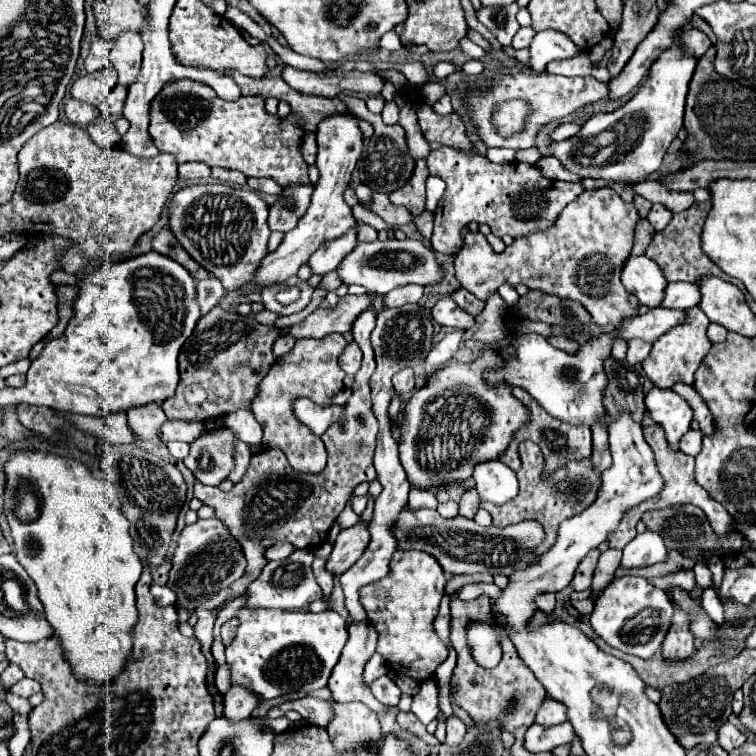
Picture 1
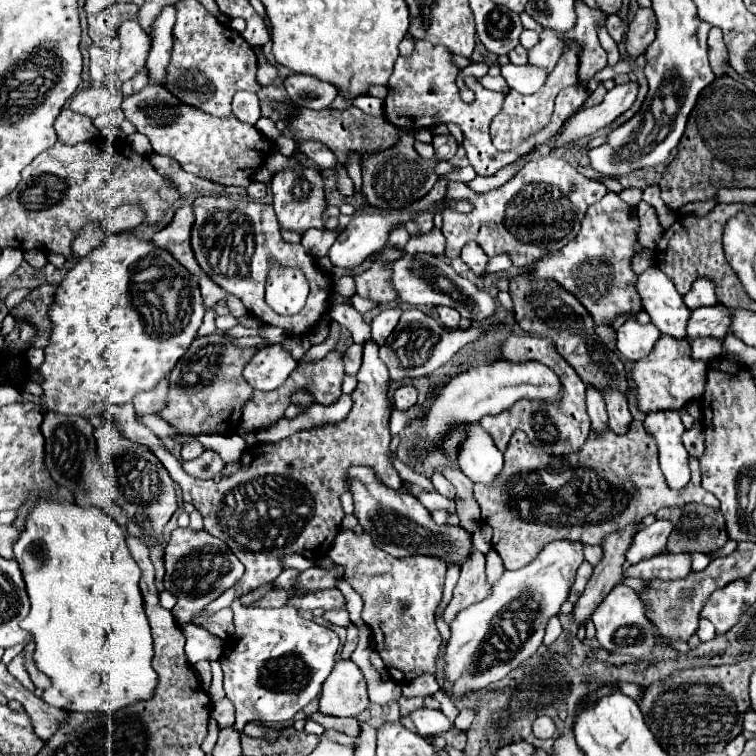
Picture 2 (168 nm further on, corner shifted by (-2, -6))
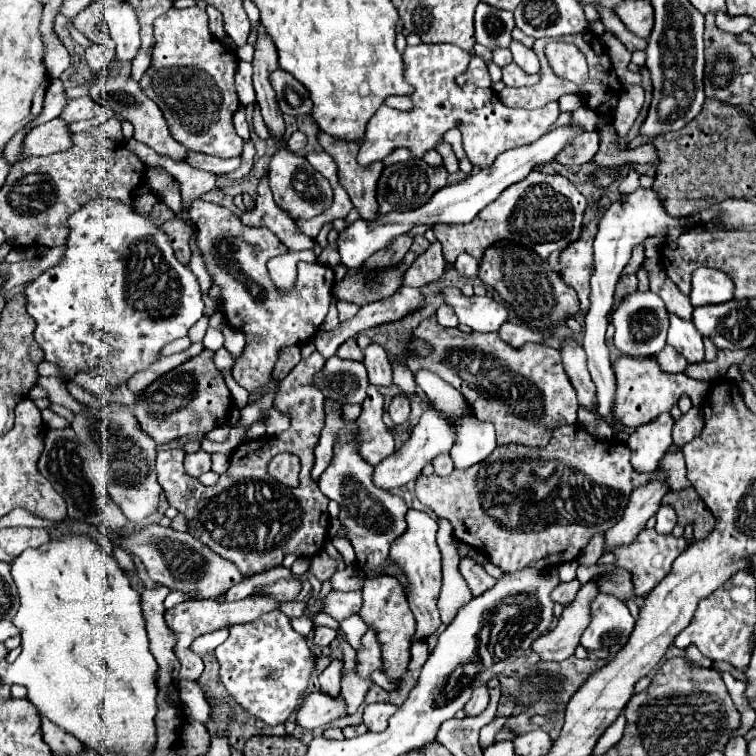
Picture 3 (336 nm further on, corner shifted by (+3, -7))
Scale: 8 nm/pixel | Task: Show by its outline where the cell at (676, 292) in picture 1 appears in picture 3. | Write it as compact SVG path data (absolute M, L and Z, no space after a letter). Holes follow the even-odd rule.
M697 268L691 276L691 304L707 306L707 304L723 304L733 298L733 282L721 270L713 268Z

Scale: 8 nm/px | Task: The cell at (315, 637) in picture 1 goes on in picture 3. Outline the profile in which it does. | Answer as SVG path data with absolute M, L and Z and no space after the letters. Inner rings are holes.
M281 610L267 612L249 624L237 624L229 628L229 638L215 650L219 660L219 682L227 688L227 692L235 698L235 702L251 716L261 718L269 726L285 724L287 718L295 712L299 700L303 698L309 678L315 670L315 652L311 650L305 636L293 630L291 618Z

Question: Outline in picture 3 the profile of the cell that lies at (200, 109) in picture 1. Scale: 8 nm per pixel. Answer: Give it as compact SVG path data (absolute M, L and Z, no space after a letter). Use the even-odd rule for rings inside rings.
M101 72L97 78L97 84L91 88L89 96L95 98L95 102L99 102L103 108L115 110L119 116L123 116L123 120L131 122L135 126L135 140L147 144L149 148L153 148L157 154L173 158L175 162L185 162L189 156L189 148L181 146L173 136L171 130L167 126L165 116L161 114L161 110L157 108L157 104L145 96L145 92L141 90L141 86L137 82L133 82L129 76L111 76L109 72Z

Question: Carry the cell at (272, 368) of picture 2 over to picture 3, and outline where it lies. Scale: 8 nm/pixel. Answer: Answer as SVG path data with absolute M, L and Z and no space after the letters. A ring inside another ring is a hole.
M201 198L193 200L191 204L191 220L197 226L197 248L205 260L205 268L211 276L211 282L217 284L223 292L223 306L221 310L225 312L227 324L231 328L237 328L245 334L247 338L247 346L243 350L243 354L239 356L237 364L233 366L233 378L237 380L239 386L243 386L249 394L261 394L263 386L267 386L273 380L273 368L279 360L279 352L285 346L293 346L293 344L303 344L307 340L311 340L315 336L315 332L319 330L319 326L323 324L329 306L331 306L331 290L335 284L335 274L329 266L321 266L321 264L307 264L307 262L299 262L297 264L297 288L293 290L293 294L285 294L285 298L277 296L277 292L273 290L273 284L269 282L269 274L267 274L267 260L279 254L287 252L287 246L265 226L247 226L241 222L241 216L231 212L225 206L213 204L213 202L205 202Z

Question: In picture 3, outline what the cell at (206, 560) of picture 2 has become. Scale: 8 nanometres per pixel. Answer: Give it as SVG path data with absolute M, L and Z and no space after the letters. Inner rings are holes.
M149 524L143 526L143 530L121 538L121 544L133 556L141 558L151 580L167 586L169 590L181 590L185 594L191 594L193 600L215 600L219 594L227 592L233 584L243 580L233 562L215 554L209 546L193 538L189 532L177 532L173 528Z

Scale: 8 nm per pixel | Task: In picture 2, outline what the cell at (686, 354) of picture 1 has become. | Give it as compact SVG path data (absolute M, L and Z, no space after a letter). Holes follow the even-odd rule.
M662 335L648 357L636 361L632 367L632 381L636 385L636 407L642 413L652 411L680 411L688 401L700 399L706 383L706 363L690 357L690 343L676 341L674 337Z

